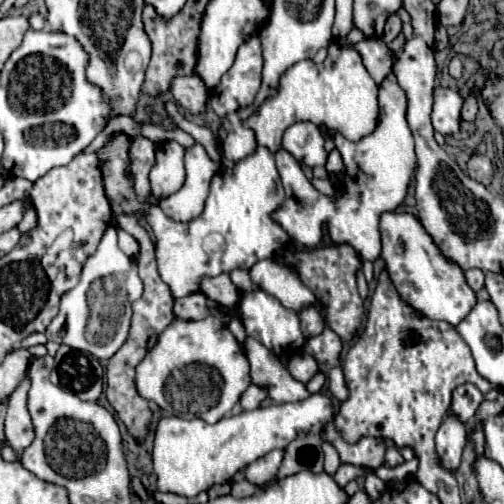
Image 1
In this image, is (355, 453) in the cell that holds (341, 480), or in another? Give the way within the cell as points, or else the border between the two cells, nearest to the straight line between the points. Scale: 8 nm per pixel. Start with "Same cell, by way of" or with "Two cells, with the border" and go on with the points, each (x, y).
Two cells, with the border (341, 464), (357, 466), (361, 469), (369, 470), (370, 472)

